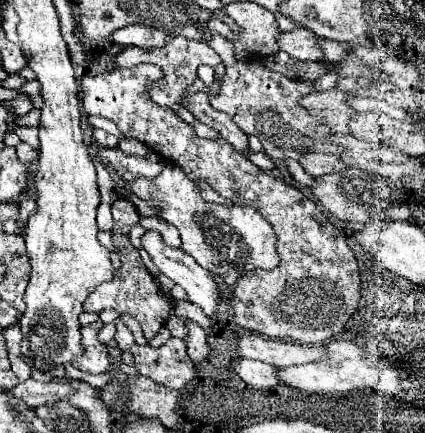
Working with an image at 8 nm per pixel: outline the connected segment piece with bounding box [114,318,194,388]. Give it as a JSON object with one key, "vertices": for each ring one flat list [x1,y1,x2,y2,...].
{"vertices":[[114,320,114,326,116,326,116,334,114,334,114,340,116,340,116,346,122,350,122,352,130,352,132,358,134,358,134,368,142,374,142,376,148,376,150,380,154,380,156,384,160,386,166,386,166,388,182,388,186,382,190,382,194,378,194,364,192,360,188,358,186,354,186,346,180,338,170,338,166,344,154,348,150,344,146,346,138,346,132,338,132,332,128,330,128,326,122,324,122,320]]}

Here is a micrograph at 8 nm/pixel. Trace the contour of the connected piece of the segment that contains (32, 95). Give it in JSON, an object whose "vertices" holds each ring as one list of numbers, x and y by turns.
{"vertices":[[24,82,22,86,20,86,20,94,24,94,24,96,28,96,30,100,32,100,32,106,34,108,40,108,40,90,38,90,40,86,38,86,38,82]]}

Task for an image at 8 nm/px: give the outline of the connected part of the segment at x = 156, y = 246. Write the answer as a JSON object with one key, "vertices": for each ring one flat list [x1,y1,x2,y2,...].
{"vertices":[[146,230,146,234,142,236,142,248,150,254,152,262,156,264,156,268,158,268,164,276,172,278,176,284,180,284,180,286,186,290,190,302,198,304,208,316,212,316,212,314,218,310,220,290,218,290,218,286,216,286,212,274,210,274,208,270,204,270,190,254,184,254,182,248,170,248,170,246,166,246,164,240,162,240,162,234,156,232,156,230]]}

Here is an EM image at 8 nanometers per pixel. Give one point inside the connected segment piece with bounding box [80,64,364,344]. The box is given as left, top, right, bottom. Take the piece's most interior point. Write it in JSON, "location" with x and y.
{"location":[317,286]}

